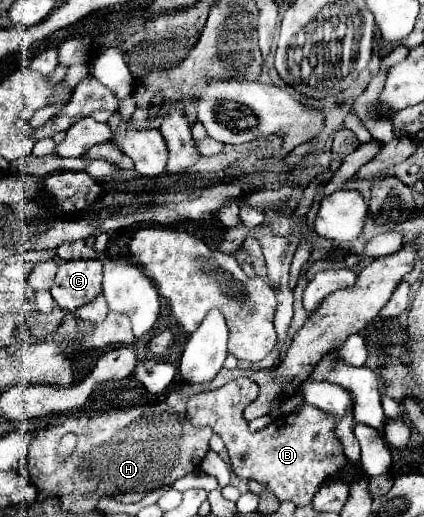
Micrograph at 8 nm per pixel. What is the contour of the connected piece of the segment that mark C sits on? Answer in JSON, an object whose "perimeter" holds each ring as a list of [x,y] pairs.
{"perimeter":[[[60,260],[50,294],[64,310],[76,310],[102,292],[102,260]]]}

